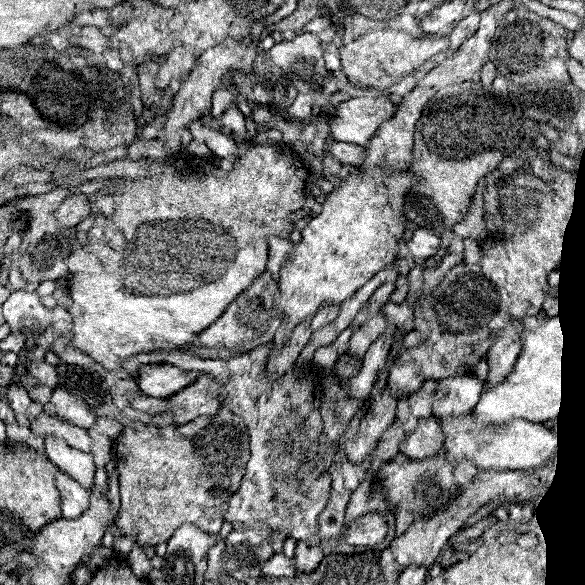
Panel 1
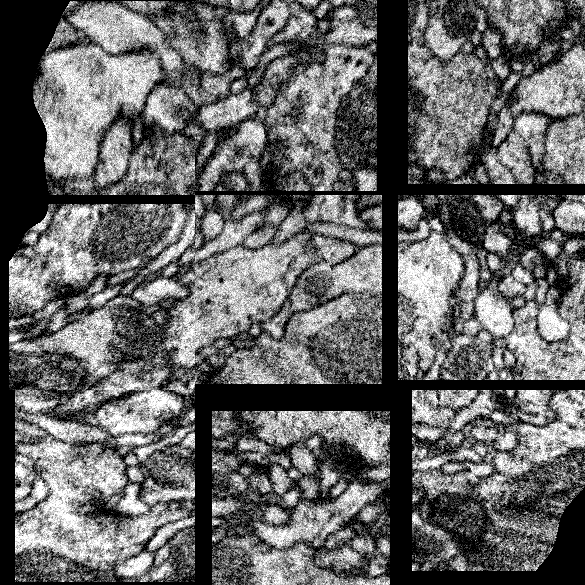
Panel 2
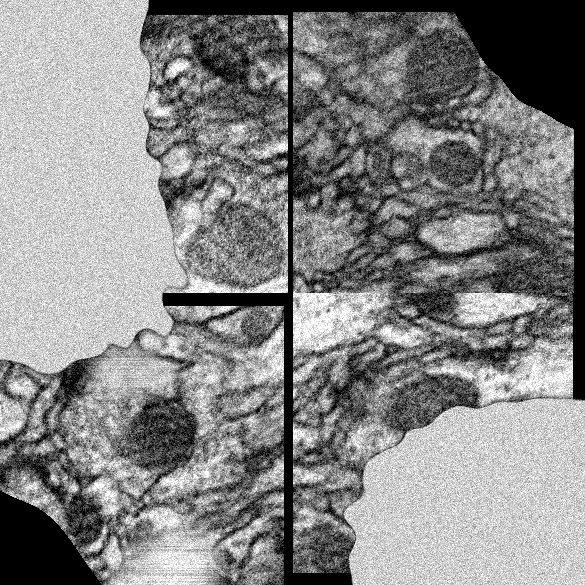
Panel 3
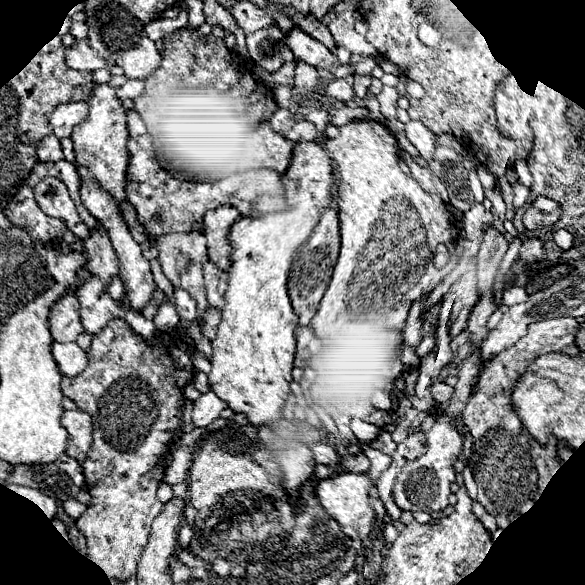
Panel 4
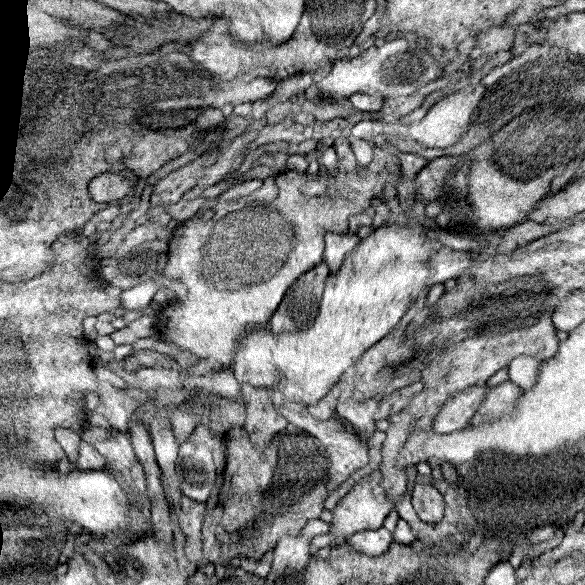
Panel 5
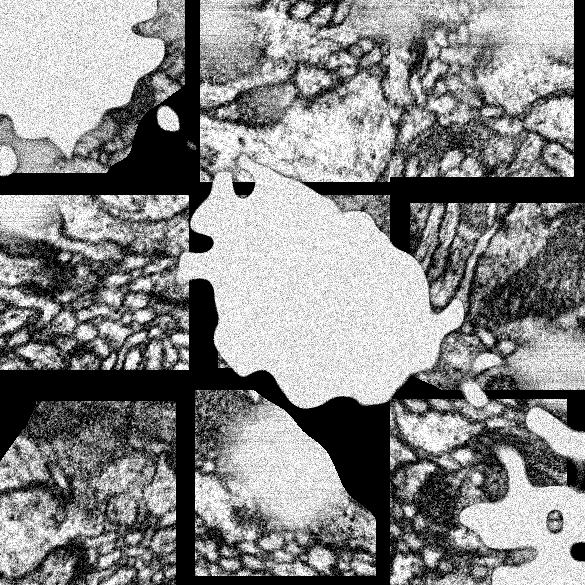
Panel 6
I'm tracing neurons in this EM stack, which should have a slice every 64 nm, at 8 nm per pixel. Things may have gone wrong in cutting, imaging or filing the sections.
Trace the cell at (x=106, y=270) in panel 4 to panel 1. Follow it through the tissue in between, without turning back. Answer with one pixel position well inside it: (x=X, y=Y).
(x=381, y=414)

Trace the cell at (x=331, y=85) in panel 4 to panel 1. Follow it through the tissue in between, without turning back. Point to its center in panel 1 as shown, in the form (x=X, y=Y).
(x=45, y=373)

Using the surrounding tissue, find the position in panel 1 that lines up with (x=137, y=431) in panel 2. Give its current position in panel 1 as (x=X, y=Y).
(x=351, y=101)

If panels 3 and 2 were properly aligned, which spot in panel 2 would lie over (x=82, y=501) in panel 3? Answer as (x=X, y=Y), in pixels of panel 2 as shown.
(x=467, y=26)

